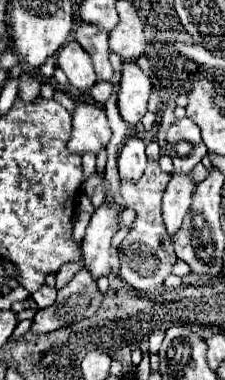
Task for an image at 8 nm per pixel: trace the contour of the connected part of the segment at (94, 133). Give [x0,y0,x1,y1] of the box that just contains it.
[68,102,112,152]

